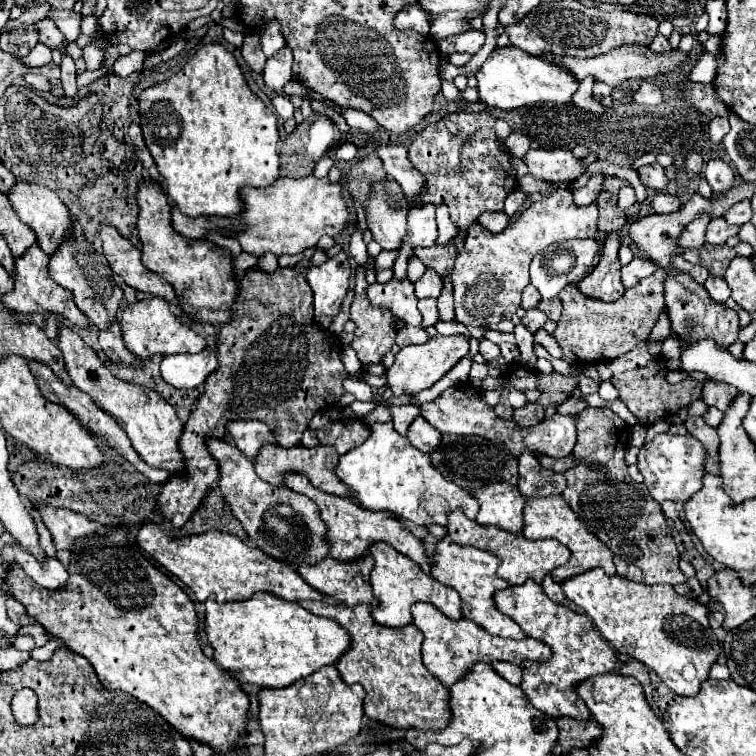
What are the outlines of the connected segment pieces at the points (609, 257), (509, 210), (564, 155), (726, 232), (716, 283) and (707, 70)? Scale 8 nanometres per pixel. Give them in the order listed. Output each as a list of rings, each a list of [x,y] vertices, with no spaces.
[[[609,233],[599,265],[577,285],[583,295],[599,301],[615,301],[623,295],[625,287],[621,283],[621,263],[617,259],[617,249],[619,237],[617,233]]]
[[[514,190],[508,195],[504,204],[504,212],[509,219],[513,218],[514,213],[523,206],[523,203],[529,200],[529,196],[529,193],[514,193]]]
[[[531,149],[523,161],[533,177],[549,183],[571,183],[587,171],[587,165],[567,149]]]
[[[715,217],[715,219],[711,219],[711,223],[707,227],[705,241],[709,245],[723,245],[731,235],[737,235],[737,231],[739,231],[739,227],[729,225],[723,217]]]
[[[709,275],[707,281],[703,283],[703,287],[709,291],[711,299],[717,301],[717,303],[725,303],[727,297],[731,295],[731,289],[727,287],[725,279],[723,277],[715,277],[715,275]]]
[[[703,53],[697,61],[697,65],[693,67],[689,79],[691,81],[701,81],[701,83],[711,83],[715,79],[715,55]]]

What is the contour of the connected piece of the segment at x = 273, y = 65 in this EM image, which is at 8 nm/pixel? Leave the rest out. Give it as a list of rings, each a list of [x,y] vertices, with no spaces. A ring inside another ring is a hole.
[[[283,47],[275,57],[267,59],[263,79],[271,91],[283,93],[285,75],[291,75],[291,53],[287,51],[287,47]]]

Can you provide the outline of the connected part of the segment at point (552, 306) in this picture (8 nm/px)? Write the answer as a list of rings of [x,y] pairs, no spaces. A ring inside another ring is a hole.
[[[555,297],[555,299],[543,299],[539,303],[539,309],[553,321],[557,321],[561,317],[561,301]]]

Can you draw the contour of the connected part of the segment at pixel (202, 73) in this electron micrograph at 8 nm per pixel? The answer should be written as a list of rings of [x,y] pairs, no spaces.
[[[221,43],[203,45],[179,73],[147,87],[139,95],[139,115],[145,145],[157,161],[159,173],[165,177],[171,199],[185,215],[237,215],[243,207],[239,201],[241,187],[265,187],[279,177],[277,119],[273,111],[251,93],[237,59]]]

